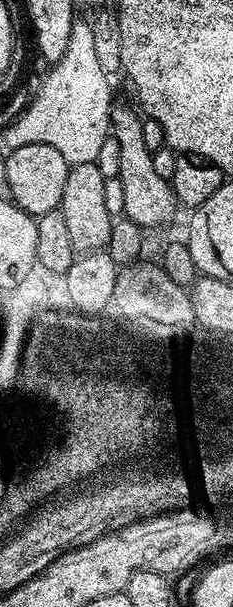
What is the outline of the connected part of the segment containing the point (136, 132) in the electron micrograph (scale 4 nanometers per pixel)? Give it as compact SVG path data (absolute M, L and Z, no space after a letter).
M117 103L109 110L111 136L119 143L119 171L116 177L123 183L124 216L142 227L161 225L172 215L173 209L175 210L173 187L154 170L154 150L149 149L143 139L142 114L130 105Z

